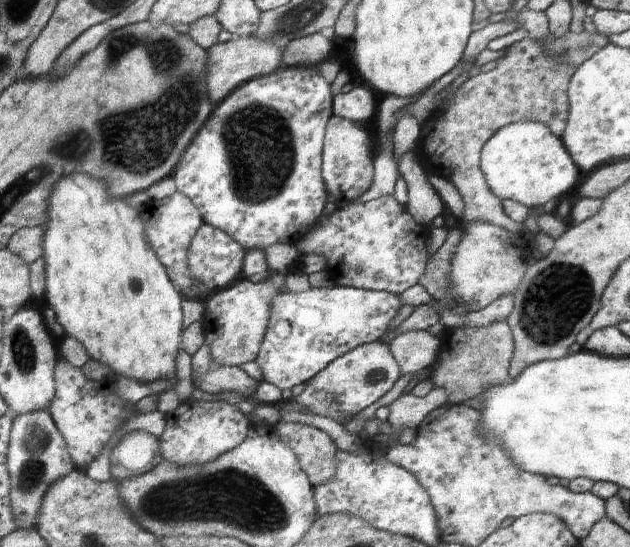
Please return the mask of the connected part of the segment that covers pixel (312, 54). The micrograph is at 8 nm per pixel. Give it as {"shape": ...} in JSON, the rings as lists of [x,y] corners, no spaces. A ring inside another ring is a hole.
{"shape":[[[319,33],[288,41],[285,48],[282,48],[280,68],[317,65],[323,59],[329,58],[332,50],[332,40]]]}

